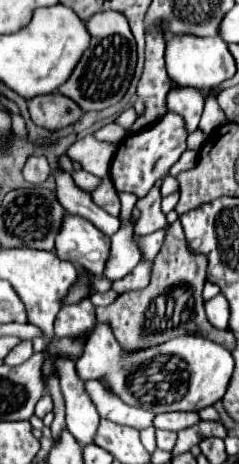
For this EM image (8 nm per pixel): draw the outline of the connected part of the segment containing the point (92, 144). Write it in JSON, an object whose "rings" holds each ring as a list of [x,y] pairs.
{"rings":[[[85,136],[83,140],[77,140],[69,148],[67,156],[71,162],[77,162],[85,172],[101,178],[109,174],[109,166],[115,150],[117,150],[117,144],[113,142],[101,142],[94,136]]]}

